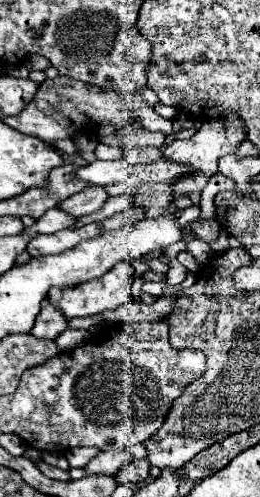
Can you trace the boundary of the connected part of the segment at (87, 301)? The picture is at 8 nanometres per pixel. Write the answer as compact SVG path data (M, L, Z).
M123 261L119 265L115 265L109 273L101 275L99 279L93 279L85 285L77 285L77 289L53 289L53 293L49 293L49 303L55 305L67 319L73 317L89 317L89 315L97 315L103 311L115 311L121 305L125 305L131 299L131 277L133 277L133 267L129 261Z

